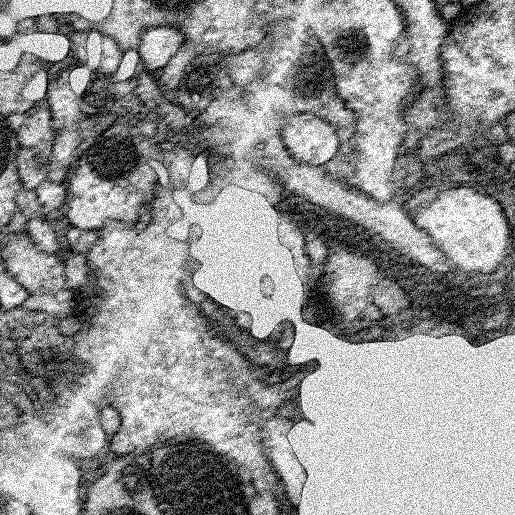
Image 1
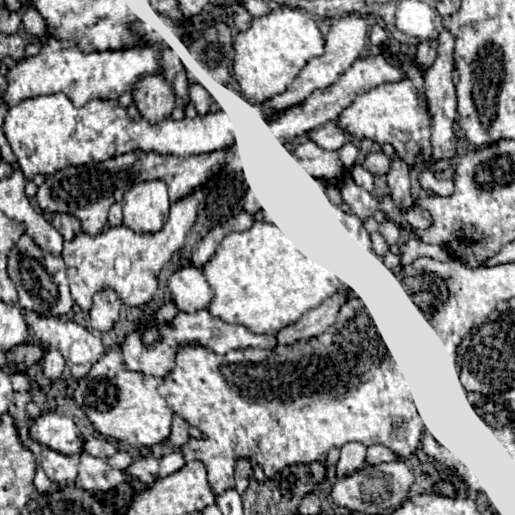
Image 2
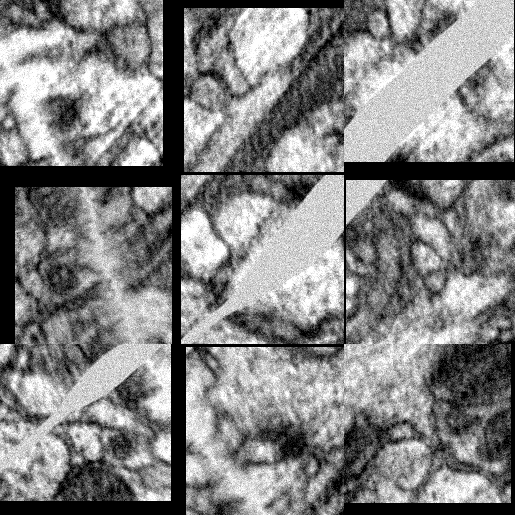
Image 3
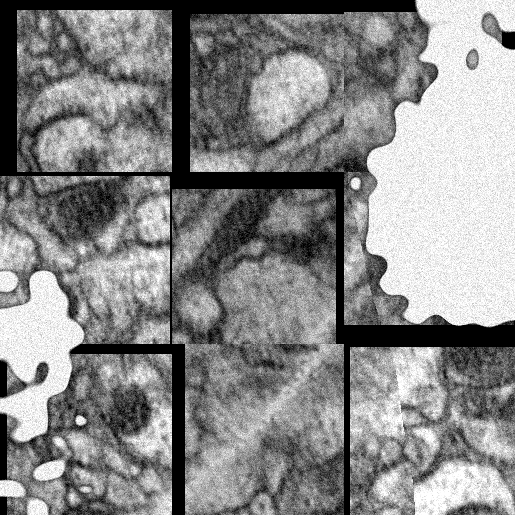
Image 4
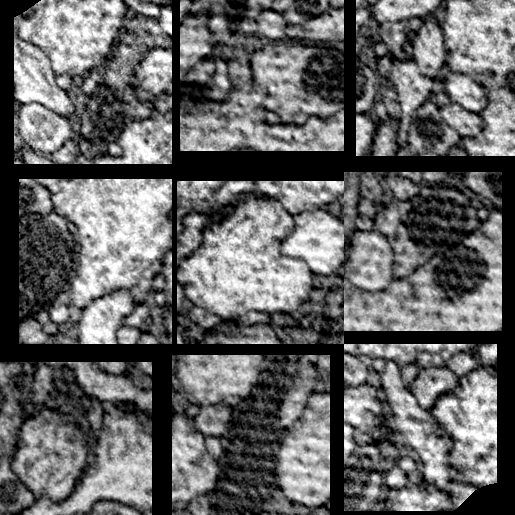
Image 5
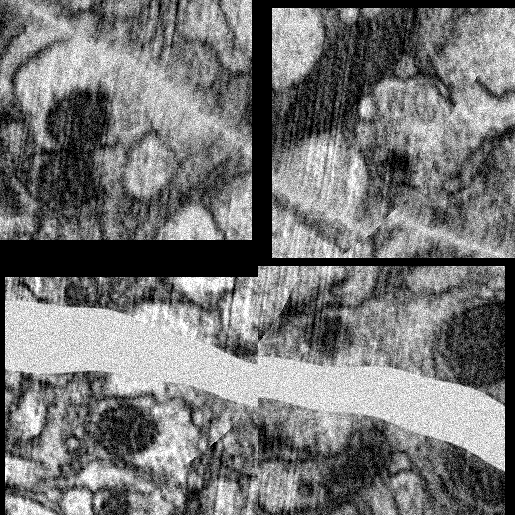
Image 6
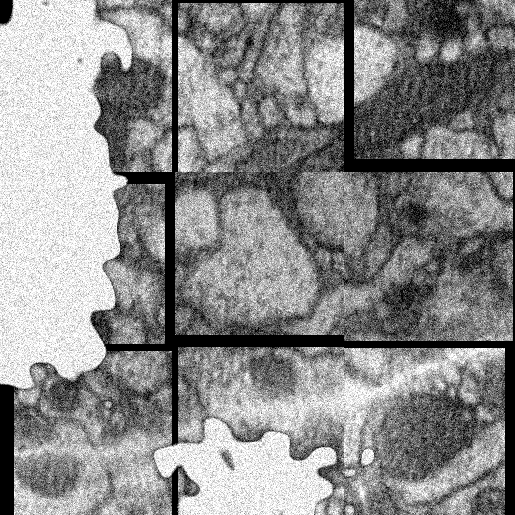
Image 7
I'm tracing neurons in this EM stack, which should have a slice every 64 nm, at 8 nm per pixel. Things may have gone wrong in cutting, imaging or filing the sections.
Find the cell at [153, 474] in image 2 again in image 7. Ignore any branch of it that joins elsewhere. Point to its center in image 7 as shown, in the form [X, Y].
[73, 439]

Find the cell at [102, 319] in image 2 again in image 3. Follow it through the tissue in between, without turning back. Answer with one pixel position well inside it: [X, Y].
[118, 255]

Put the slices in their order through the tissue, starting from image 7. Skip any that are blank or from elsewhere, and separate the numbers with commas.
7, 6, 5, 3, 1, 4, 2

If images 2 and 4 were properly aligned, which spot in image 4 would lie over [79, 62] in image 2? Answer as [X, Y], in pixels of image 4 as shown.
[108, 85]

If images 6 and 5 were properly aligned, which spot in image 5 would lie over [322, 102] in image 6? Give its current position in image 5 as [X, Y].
[253, 429]

